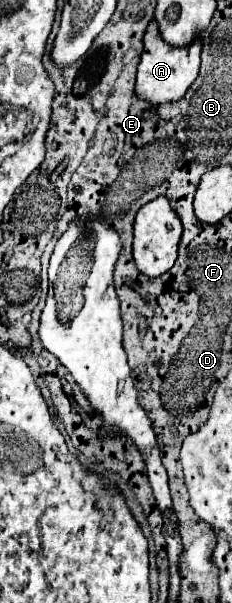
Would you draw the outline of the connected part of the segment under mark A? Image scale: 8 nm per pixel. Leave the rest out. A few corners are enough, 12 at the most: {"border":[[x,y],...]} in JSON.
{"border":[[150,21],[136,95],[180,99],[198,75],[202,37],[172,47]]}

